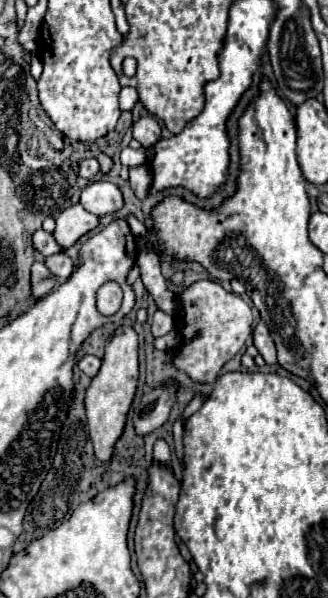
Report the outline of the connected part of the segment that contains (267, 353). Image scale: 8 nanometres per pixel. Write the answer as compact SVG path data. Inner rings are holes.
M262 321L254 327L254 345L256 345L256 349L260 351L260 355L264 357L264 361L268 365L276 363L276 345L272 341L272 335L270 335L268 327Z

